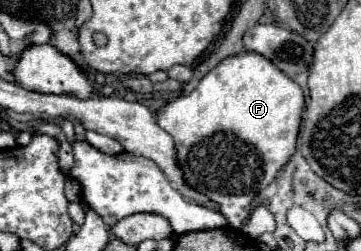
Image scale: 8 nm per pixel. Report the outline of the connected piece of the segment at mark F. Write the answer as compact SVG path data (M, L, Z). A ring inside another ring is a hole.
M243 53L223 59L189 95L167 101L157 113L157 123L175 141L185 183L207 195L231 229L241 229L253 197L291 159L303 105L303 91L293 79L265 57Z

